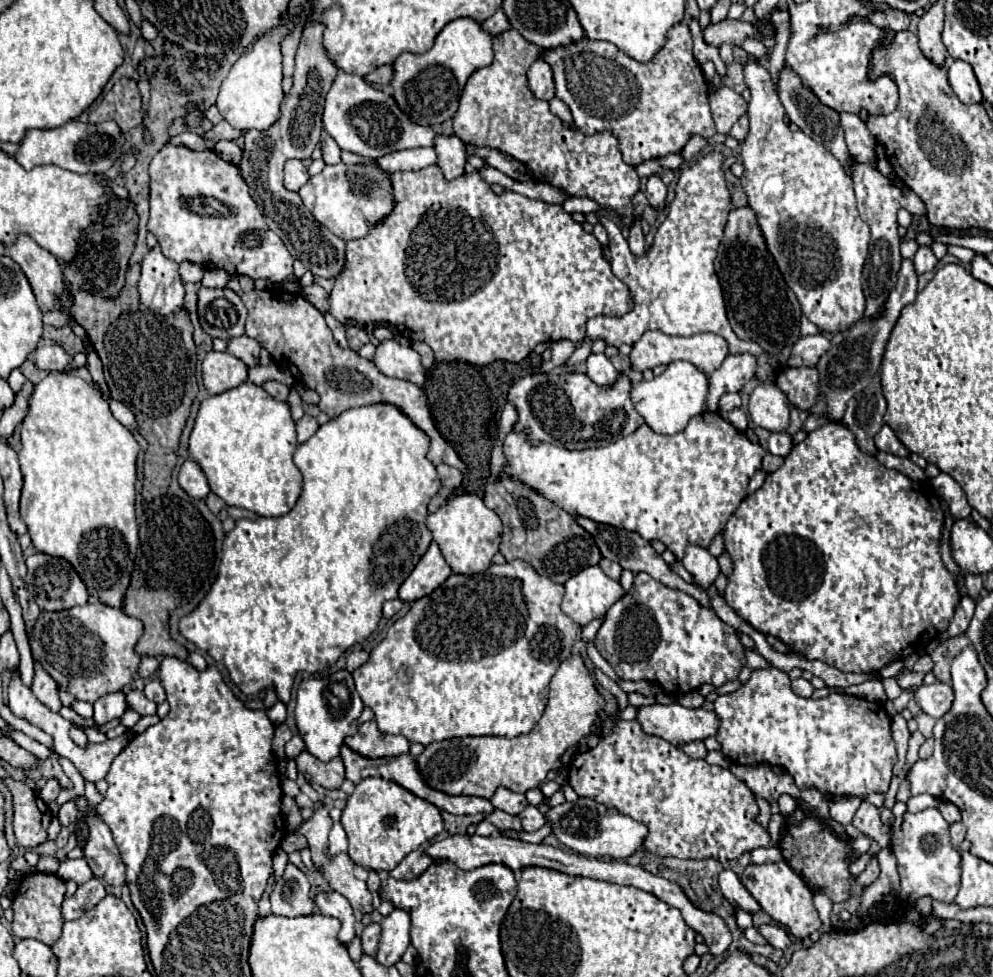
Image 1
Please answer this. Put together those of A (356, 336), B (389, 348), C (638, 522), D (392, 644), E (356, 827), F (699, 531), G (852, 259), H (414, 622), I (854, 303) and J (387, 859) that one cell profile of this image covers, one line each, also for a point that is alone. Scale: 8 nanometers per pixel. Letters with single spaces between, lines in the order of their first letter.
A
B
C F
D H
E J
G I

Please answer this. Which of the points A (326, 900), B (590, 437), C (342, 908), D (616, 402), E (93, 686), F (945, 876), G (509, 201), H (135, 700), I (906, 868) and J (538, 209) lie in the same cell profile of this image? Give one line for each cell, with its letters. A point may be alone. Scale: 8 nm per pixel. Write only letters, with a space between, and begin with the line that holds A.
A C
B D
E
F I
G J
H

